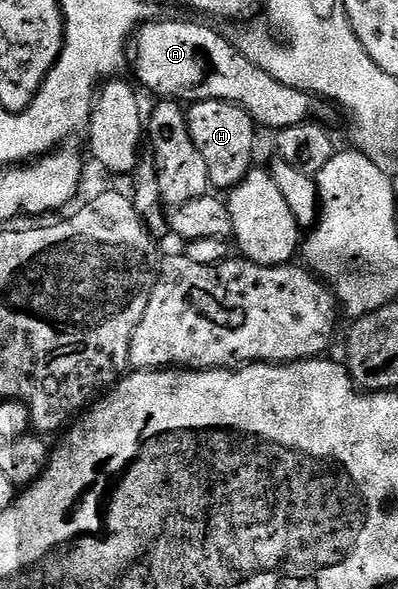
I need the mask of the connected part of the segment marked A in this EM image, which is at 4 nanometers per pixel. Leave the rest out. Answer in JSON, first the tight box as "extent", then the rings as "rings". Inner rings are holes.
{"extent":[131,19,330,130],"rings":[[[150,19],[148,22],[142,23],[141,27],[137,29],[135,35],[131,40],[131,72],[137,75],[136,83],[140,85],[142,89],[146,88],[149,92],[154,92],[155,95],[161,96],[157,98],[168,98],[173,102],[196,102],[198,100],[222,100],[223,102],[231,102],[237,104],[243,110],[247,110],[247,114],[251,114],[253,123],[260,126],[262,129],[265,128],[281,128],[277,130],[288,130],[296,128],[297,125],[306,123],[310,119],[309,112],[314,112],[316,119],[321,122],[325,122],[325,119],[329,116],[330,105],[325,102],[318,102],[310,93],[299,90],[298,88],[292,88],[287,86],[283,82],[279,82],[275,78],[271,78],[271,74],[267,74],[267,70],[263,70],[259,66],[255,66],[255,62],[251,62],[251,58],[247,58],[237,48],[236,43],[232,39],[229,40],[225,36],[220,36],[213,28],[208,28],[205,24],[196,24],[193,20],[153,20]]]}

